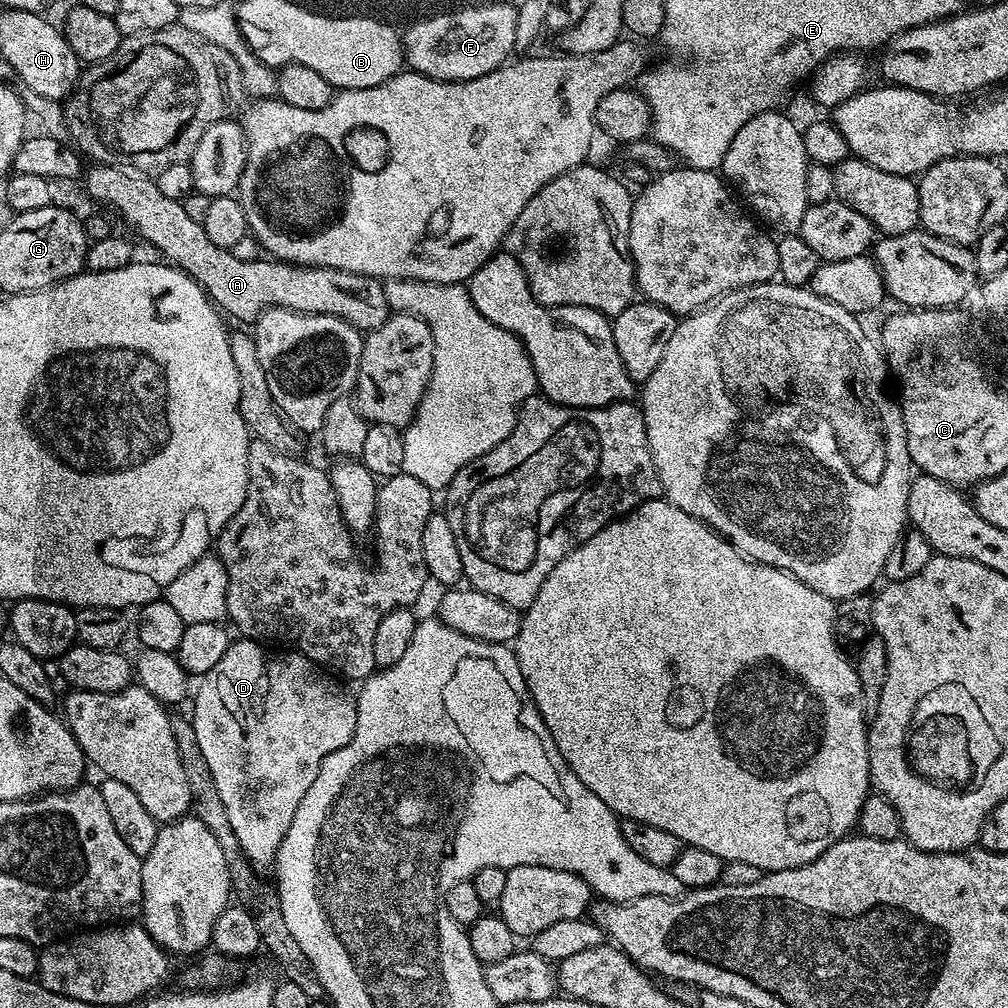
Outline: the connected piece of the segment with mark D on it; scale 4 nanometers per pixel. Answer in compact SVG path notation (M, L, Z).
M233 639L229 643L226 654L222 654L222 659L206 675L199 677L197 684L200 685L197 688L195 685L194 688L196 705L192 720L192 729L198 736L199 749L202 750L203 757L206 758L206 763L218 788L218 795L225 803L226 816L229 818L230 827L237 839L240 851L256 870L271 869L275 865L278 846L282 842L282 838L286 838L286 830L290 830L290 822L294 822L294 810L298 810L298 802L302 802L306 790L310 790L314 778L318 778L318 766L322 766L326 754L334 754L334 750L342 750L342 746L346 746L350 742L356 729L355 699L344 693L343 686L345 687L345 685L335 675L329 674L299 650L284 650L288 652L282 653L281 656L275 656L274 653L267 652L264 648L267 647L258 640Z

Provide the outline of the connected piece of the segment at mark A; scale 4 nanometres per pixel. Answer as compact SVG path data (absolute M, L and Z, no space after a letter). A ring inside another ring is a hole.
M96 164L89 172L87 169L83 173L83 184L90 199L113 208L146 243L153 244L164 255L161 257L167 263L197 280L221 313L229 312L236 320L252 322L264 309L275 307L289 308L295 312L324 312L327 316L342 318L361 330L371 330L382 326L382 322L386 322L389 318L390 309L386 302L384 285L376 277L363 276L357 272L343 272L337 268L306 268L271 258L259 258L254 261L234 258L234 254L229 252L229 249L214 246L214 242L206 238L203 223L191 219L183 210L181 201L166 198L166 194L158 190L155 179L133 174L122 168L114 168L111 164Z

